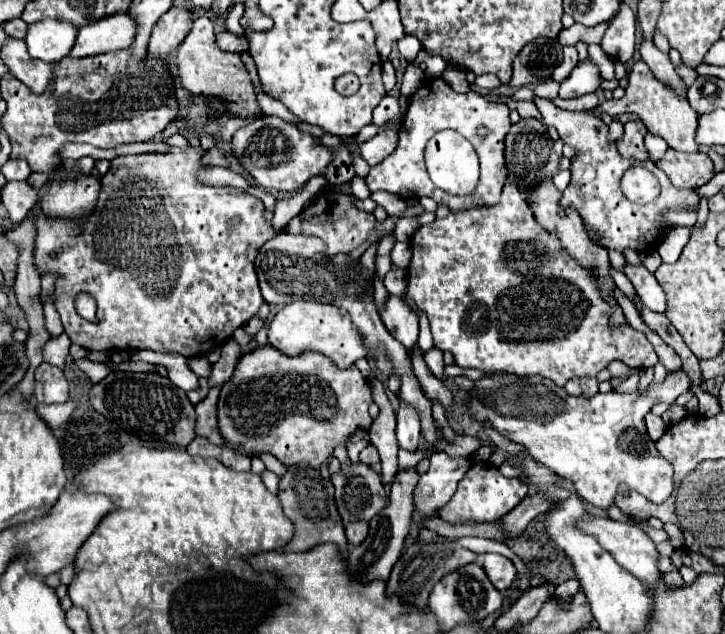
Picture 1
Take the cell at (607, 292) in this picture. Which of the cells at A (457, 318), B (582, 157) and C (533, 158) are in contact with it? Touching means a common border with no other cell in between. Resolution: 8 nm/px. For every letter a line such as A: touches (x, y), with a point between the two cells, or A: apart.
A: touches (582, 268)
B: touches (572, 208)
C: touches (534, 188)

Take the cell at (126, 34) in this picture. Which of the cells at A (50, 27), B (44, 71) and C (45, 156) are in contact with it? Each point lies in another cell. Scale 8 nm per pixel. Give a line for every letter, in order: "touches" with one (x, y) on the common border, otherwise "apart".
A: touches (74, 42)
B: apart
C: touches (96, 55)

